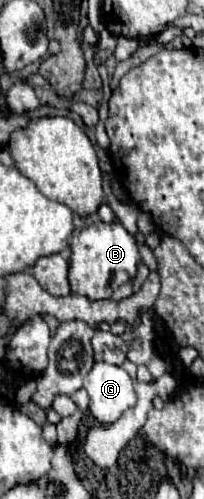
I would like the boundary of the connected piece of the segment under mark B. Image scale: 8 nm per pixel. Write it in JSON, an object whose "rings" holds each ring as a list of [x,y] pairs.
{"rings":[[[96,221],[84,227],[72,245],[72,255],[68,259],[68,279],[74,295],[88,297],[90,301],[110,299],[110,295],[126,281],[136,277],[136,265],[140,261],[136,239],[120,223]]]}

